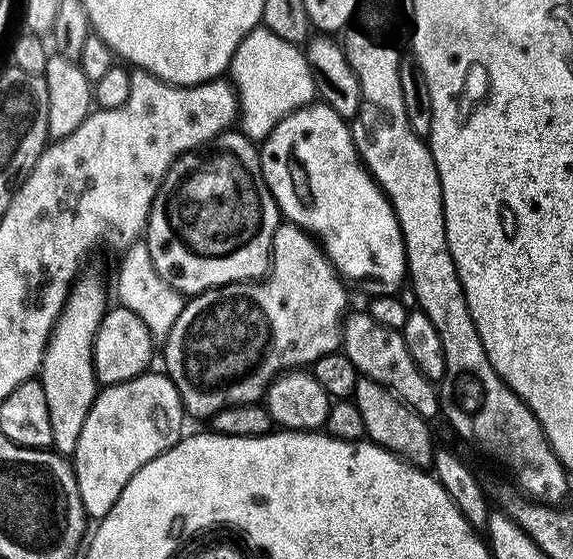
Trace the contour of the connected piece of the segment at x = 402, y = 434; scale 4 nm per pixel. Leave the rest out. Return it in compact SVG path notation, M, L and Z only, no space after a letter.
M358 378L351 398L363 417L368 442L377 443L383 449L395 452L400 459L406 459L413 467L432 468L435 442L433 443L433 435L429 432L430 424L426 419L419 417L419 413L415 413L412 407L374 379Z

